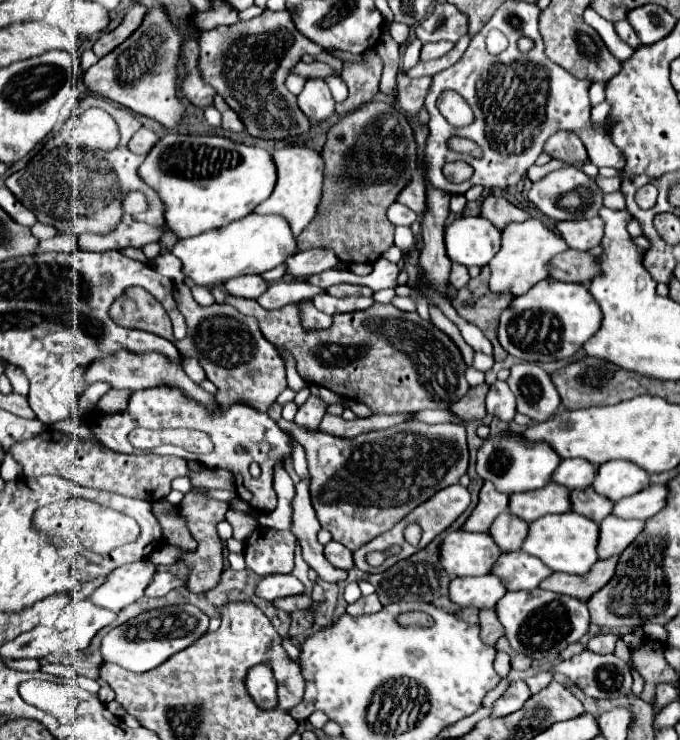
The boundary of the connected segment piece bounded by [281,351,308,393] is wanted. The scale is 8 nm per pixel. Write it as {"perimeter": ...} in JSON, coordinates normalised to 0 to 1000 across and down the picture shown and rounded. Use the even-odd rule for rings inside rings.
{"perimeter":[[[422,474],[413,476],[419,486],[419,500],[424,523],[432,527],[435,531],[453,523],[450,516],[437,504],[434,496],[434,486],[431,485],[429,480]]]}

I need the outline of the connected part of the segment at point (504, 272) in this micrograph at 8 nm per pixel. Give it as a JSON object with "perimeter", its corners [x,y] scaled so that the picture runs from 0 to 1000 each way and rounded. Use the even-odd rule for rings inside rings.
{"perimeter":[[[775,296],[769,301],[749,301],[737,312],[737,336],[719,353],[722,361],[722,377],[719,377],[719,391],[725,396],[754,396],[757,401],[775,396],[787,382],[804,374],[804,353],[816,347],[819,342],[831,339],[834,328],[819,320],[813,312],[807,312],[793,296]]]}

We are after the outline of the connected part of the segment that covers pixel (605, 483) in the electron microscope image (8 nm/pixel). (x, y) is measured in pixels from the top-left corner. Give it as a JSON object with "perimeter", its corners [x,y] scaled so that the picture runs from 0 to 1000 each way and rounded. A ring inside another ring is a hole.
{"perimeter":[[[893,623],[878,631],[872,661],[899,677],[910,677],[954,655],[954,642],[925,623]]]}

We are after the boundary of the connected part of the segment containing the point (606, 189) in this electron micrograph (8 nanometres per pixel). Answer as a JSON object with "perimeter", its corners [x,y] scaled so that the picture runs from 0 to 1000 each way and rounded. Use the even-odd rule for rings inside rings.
{"perimeter":[[[910,238],[890,241],[890,239],[876,239],[875,245],[881,254],[890,261],[900,261],[910,258],[913,251],[913,241]]]}

